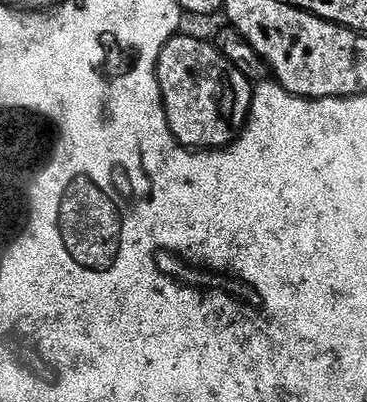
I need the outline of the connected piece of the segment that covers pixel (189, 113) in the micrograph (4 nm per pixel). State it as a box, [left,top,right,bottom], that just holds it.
[159,36,253,150]

